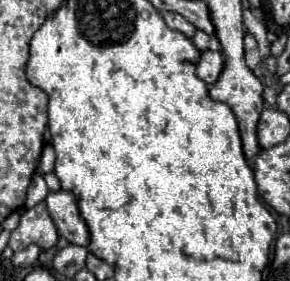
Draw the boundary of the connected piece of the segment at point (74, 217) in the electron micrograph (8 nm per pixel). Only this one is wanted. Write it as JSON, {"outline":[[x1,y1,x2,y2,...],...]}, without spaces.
{"outline":[[64,190,50,192,48,198,46,198,46,204,48,204,50,218,54,220,60,236,64,236,70,244,88,246,90,232,88,232,84,218,80,216,74,194,64,192]]}

